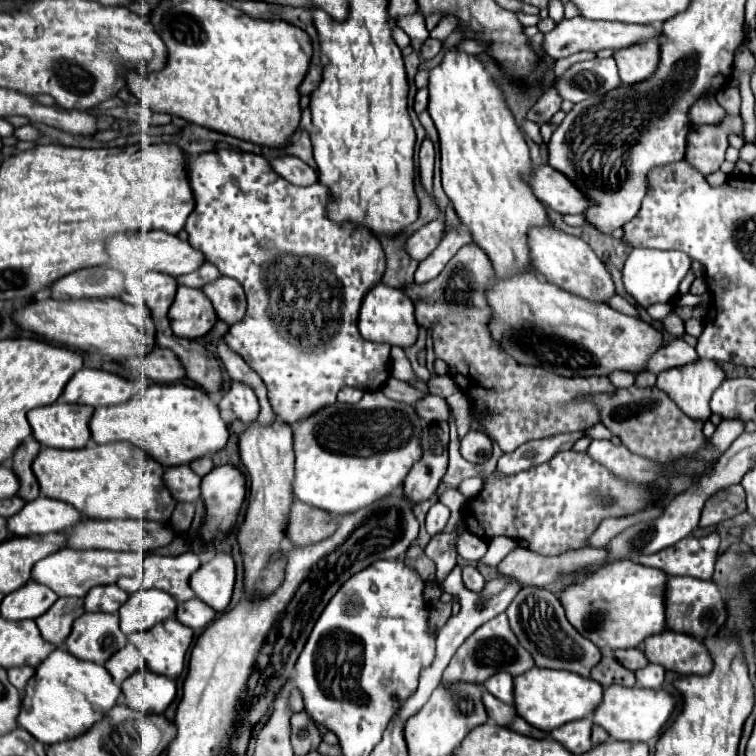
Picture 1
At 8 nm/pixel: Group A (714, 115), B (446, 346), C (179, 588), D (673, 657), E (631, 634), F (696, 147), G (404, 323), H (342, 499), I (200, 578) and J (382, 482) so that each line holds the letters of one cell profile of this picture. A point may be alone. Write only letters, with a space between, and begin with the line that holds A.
A
B
C
D
E
F
G
H J
I

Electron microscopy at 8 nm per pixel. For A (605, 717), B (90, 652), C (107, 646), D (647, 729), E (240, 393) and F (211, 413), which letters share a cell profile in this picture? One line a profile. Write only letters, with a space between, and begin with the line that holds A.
A D
B C
E
F

